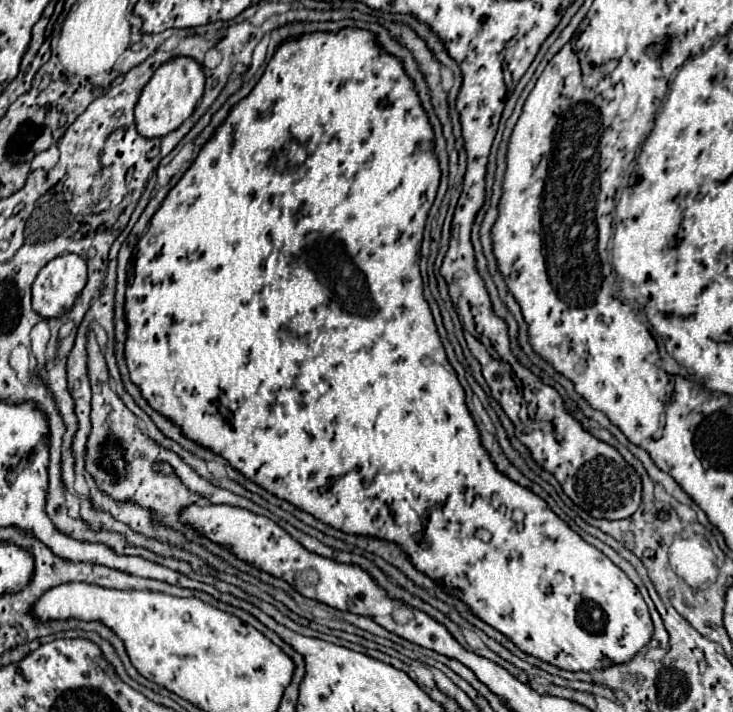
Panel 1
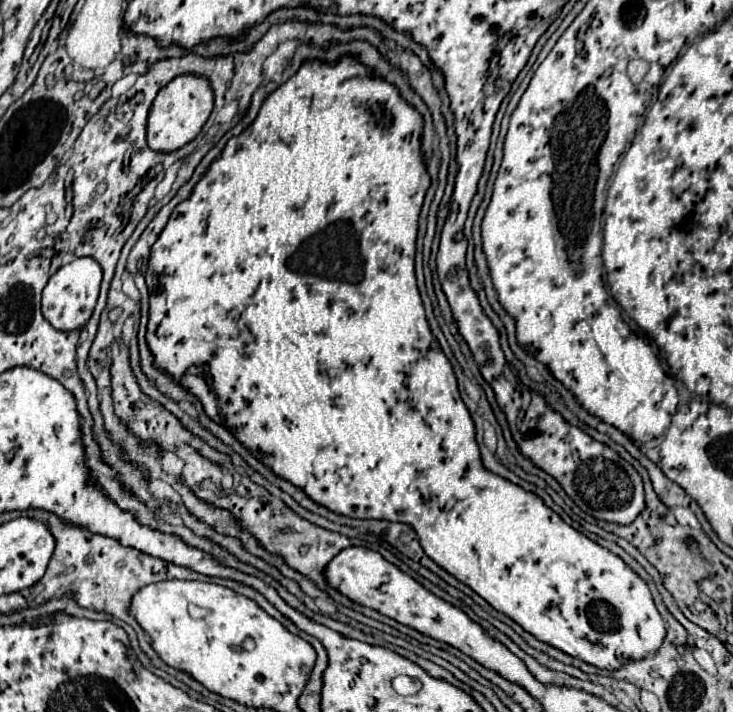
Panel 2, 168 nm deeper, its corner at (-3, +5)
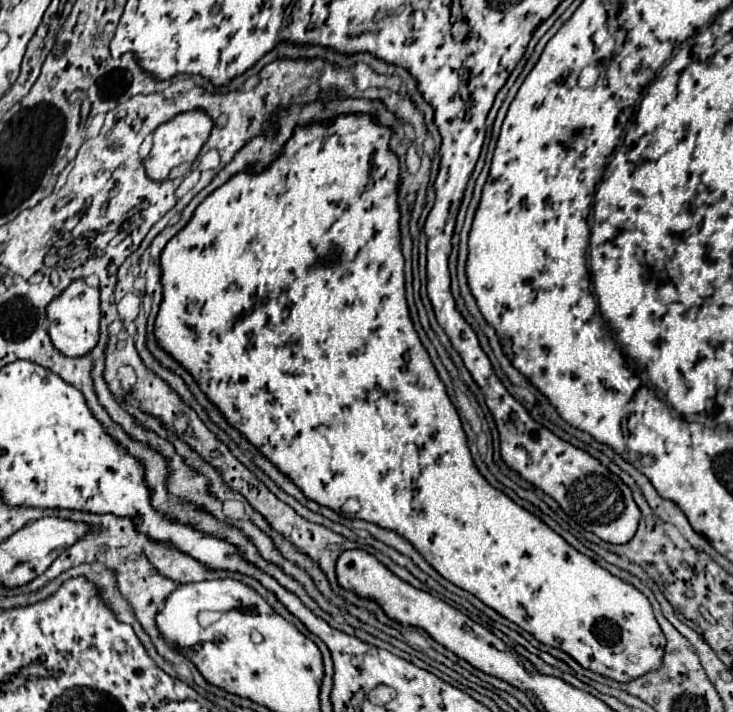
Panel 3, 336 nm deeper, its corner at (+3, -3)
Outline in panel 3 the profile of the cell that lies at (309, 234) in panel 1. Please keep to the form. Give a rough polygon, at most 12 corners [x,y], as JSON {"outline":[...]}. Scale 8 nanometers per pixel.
{"outline":[[295,128],[161,256],[263,456],[631,682],[649,600],[495,490],[409,318],[391,130]]}

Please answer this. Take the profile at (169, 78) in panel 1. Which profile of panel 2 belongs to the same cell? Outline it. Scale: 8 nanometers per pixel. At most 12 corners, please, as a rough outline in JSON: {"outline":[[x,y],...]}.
{"outline":[[179,74],[155,96],[149,148],[191,142],[213,110],[207,78]]}

